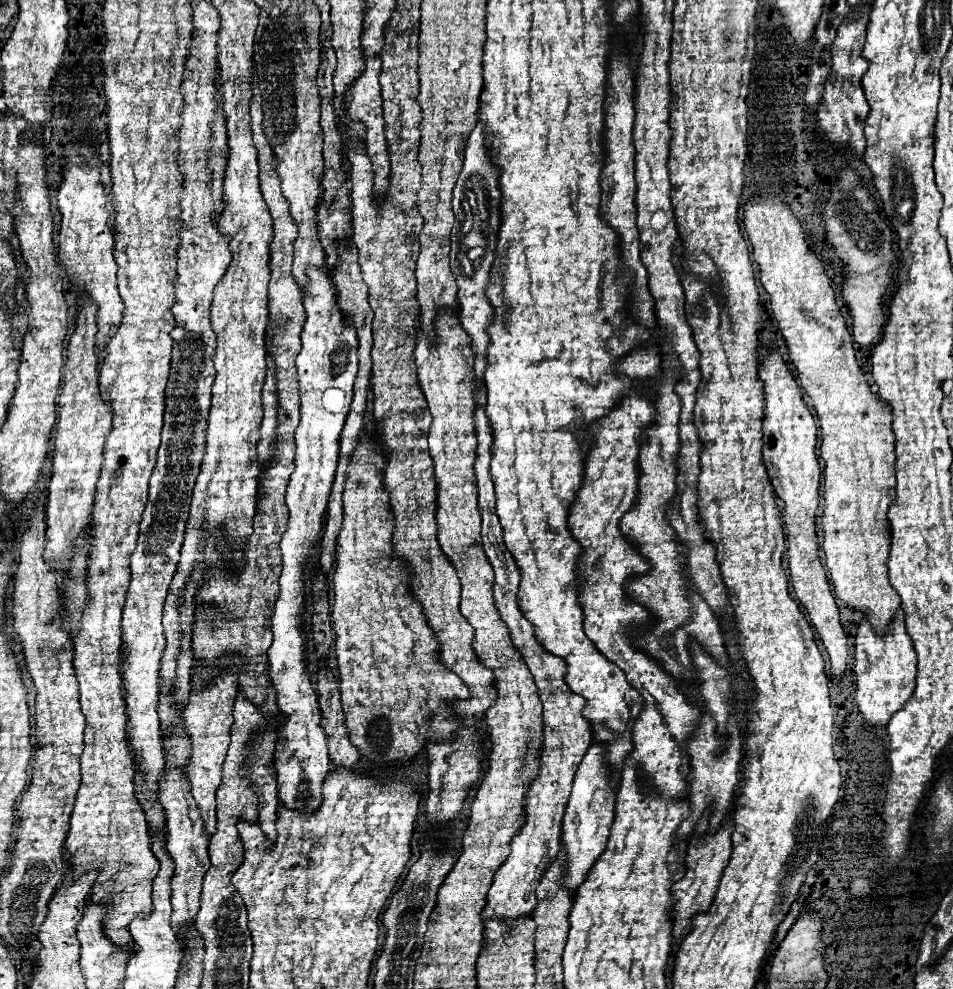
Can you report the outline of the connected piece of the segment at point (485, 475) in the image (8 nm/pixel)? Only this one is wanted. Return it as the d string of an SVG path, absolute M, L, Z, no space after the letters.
M480 386L476 392L478 408L476 408L476 434L478 434L478 458L476 458L476 484L478 484L478 508L482 514L482 544L484 552L496 572L494 580L494 606L508 626L510 638L514 648L520 652L522 660L526 662L536 686L538 696L544 706L544 750L542 750L542 768L540 776L532 782L528 796L526 796L526 824L520 828L518 836L512 840L512 854L504 862L504 866L496 872L494 882L488 892L488 904L482 910L482 922L486 920L502 920L508 926L516 918L530 916L536 908L536 886L540 884L544 872L550 868L550 864L556 860L560 846L560 834L562 834L562 816L570 798L572 782L578 770L578 764L582 762L586 750L592 744L592 730L590 722L582 718L582 708L586 706L586 700L574 692L564 682L566 674L566 662L562 658L554 658L550 652L546 652L540 642L534 636L534 626L522 616L518 604L516 604L516 592L520 584L520 572L512 560L512 556L504 548L502 540L502 528L498 524L496 512L494 512L494 486L490 480L490 444L492 444L492 432L486 420L484 402L486 402L486 390Z

